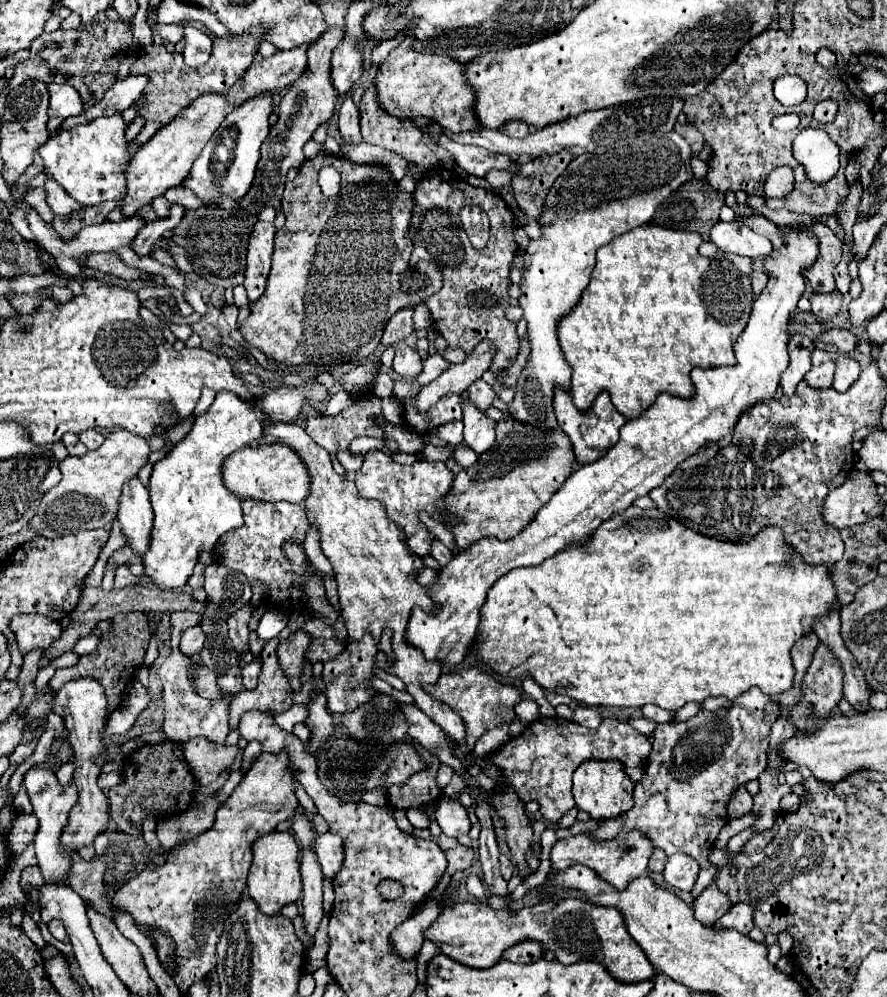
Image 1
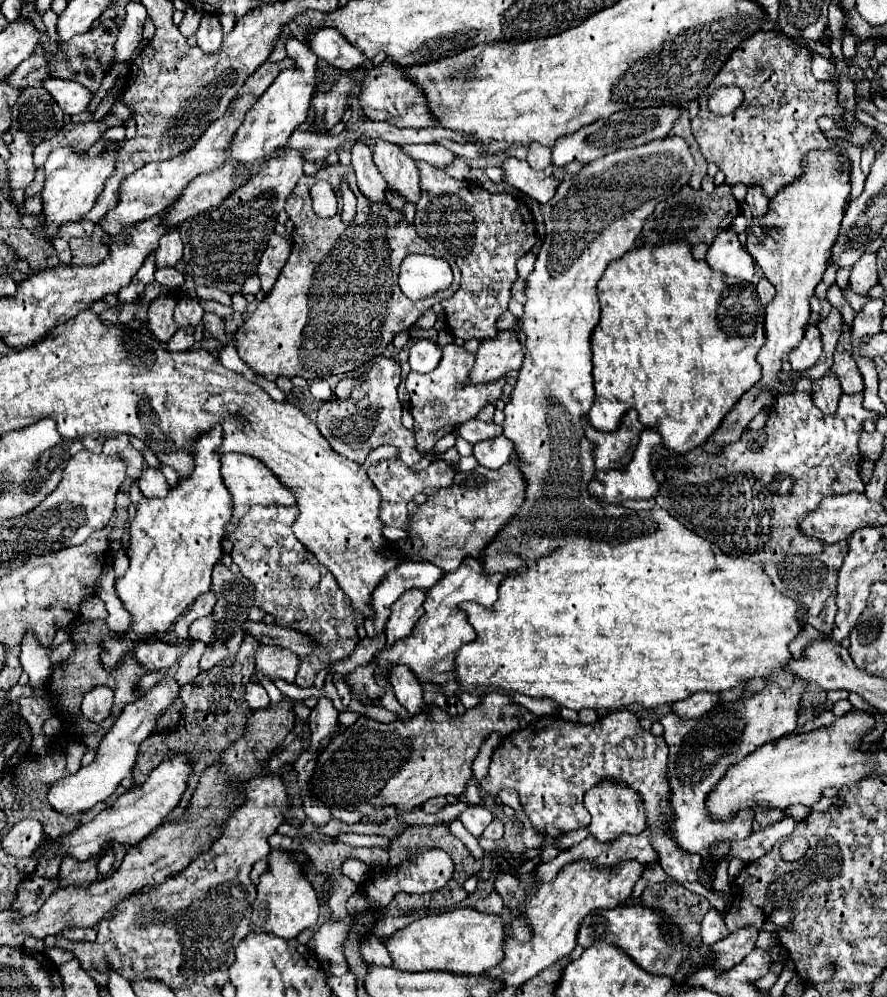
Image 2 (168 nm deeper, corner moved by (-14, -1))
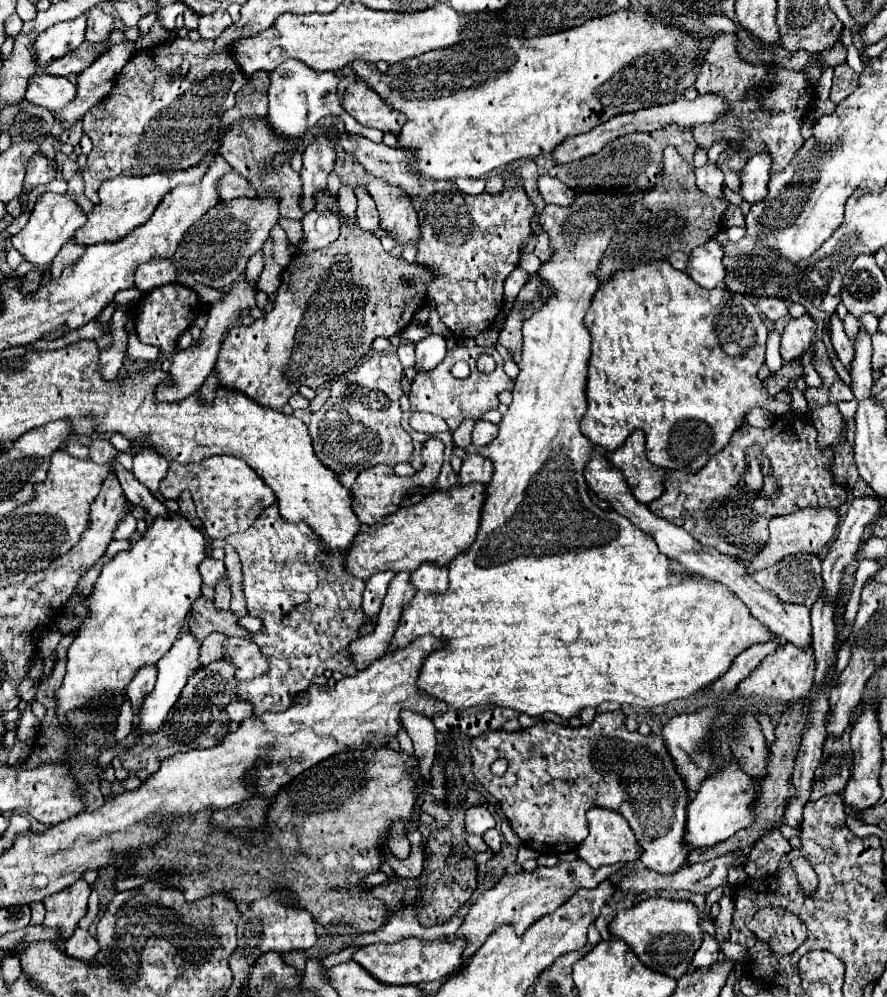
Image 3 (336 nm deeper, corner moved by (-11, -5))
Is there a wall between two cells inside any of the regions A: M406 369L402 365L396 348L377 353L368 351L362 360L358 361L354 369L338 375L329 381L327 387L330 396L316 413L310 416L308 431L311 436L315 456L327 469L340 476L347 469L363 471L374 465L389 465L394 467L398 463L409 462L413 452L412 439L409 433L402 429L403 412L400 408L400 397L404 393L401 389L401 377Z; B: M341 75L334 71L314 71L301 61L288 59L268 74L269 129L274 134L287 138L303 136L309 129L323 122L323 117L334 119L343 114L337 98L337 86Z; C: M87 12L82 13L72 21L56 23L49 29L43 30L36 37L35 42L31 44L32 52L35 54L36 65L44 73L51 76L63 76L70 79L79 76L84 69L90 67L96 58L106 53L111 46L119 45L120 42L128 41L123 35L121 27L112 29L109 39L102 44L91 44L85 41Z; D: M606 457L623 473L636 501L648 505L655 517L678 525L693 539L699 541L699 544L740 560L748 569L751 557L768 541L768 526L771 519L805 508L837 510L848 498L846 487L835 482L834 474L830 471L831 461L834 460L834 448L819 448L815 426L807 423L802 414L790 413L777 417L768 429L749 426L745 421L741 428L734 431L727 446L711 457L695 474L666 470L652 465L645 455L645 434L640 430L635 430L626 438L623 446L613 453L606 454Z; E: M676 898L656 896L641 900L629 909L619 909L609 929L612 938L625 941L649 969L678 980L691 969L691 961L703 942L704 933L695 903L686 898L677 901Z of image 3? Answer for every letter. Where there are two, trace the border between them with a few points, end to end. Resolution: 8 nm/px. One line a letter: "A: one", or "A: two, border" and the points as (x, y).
A: one
B: one
C: two, border (84, 39), (71, 52), (67, 52), (53, 60), (42, 70)
D: two, border (667, 470), (666, 476), (663, 479), (663, 486), (665, 488), (658, 497), (647, 504)
E: one

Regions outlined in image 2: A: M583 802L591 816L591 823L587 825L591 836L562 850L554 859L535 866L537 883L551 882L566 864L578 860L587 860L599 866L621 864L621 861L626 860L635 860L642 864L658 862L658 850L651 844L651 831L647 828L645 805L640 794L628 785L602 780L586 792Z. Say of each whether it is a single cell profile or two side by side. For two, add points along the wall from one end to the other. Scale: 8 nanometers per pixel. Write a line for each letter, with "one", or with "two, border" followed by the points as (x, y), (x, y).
A: two, border (647, 828), (637, 835), (621, 833), (615, 839), (605, 841), (597, 840), (591, 836)

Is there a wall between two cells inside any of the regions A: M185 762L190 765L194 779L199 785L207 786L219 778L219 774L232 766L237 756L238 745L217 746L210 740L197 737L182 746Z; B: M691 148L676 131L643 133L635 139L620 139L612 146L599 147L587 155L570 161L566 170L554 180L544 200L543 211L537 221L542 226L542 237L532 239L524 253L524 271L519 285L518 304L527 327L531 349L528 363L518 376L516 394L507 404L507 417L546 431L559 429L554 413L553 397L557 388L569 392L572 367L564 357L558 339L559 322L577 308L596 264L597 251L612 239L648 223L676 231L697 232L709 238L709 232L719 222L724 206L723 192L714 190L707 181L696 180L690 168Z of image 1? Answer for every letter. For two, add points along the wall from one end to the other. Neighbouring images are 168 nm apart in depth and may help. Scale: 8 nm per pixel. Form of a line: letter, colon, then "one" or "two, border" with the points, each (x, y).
A: one
B: two, border (693, 179), (682, 183), (655, 210), (651, 215), (650, 222)

